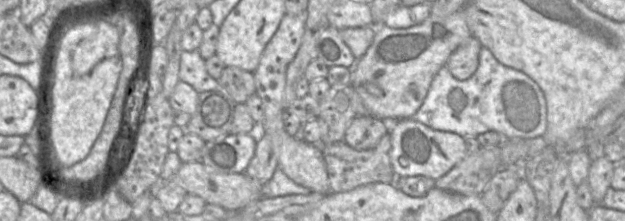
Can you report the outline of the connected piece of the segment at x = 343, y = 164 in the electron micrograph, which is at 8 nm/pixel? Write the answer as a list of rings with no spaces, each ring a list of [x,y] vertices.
[[[389,132],[378,144],[368,150],[358,151],[344,141],[332,144],[320,144],[329,177],[330,192],[340,193],[353,190],[371,183],[394,184],[396,175],[390,162],[391,139]]]

